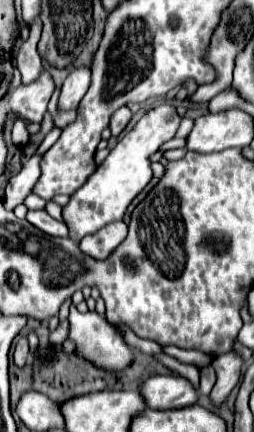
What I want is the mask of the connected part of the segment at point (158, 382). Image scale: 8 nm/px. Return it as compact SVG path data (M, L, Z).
M151 376L141 386L139 392L151 410L175 410L197 402L199 392L183 376Z

